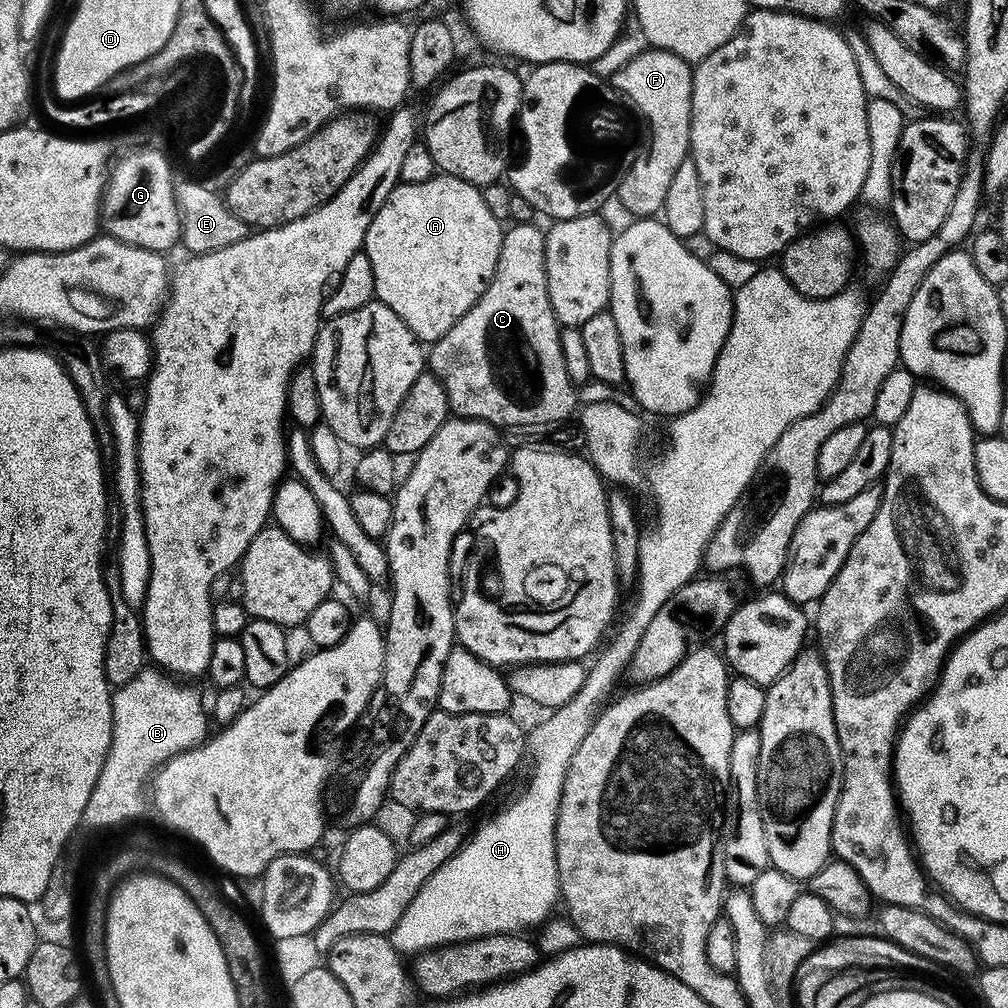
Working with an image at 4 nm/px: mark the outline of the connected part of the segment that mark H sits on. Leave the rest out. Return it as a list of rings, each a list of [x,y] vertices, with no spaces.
[[[774,266],[774,268],[761,267],[754,274],[754,278],[750,278],[750,282],[746,282],[745,284],[739,285],[739,287],[735,289],[734,299],[732,301],[732,325],[730,326],[730,334],[726,338],[726,342],[724,343],[724,345],[722,346],[722,350],[718,354],[718,358],[716,359],[716,365],[714,366],[714,370],[712,371],[712,379],[708,381],[706,385],[706,391],[703,393],[703,395],[701,395],[699,404],[697,404],[695,408],[690,409],[689,412],[684,412],[682,413],[682,415],[675,417],[675,419],[673,419],[671,423],[669,423],[672,425],[670,425],[668,428],[668,445],[665,446],[664,453],[662,453],[660,456],[660,461],[658,461],[657,464],[650,465],[649,468],[646,469],[644,472],[644,484],[646,487],[648,487],[648,496],[650,499],[652,499],[653,510],[656,511],[656,521],[653,522],[652,529],[650,529],[649,532],[647,529],[641,531],[640,533],[640,545],[638,546],[638,562],[636,563],[635,575],[635,584],[637,583],[636,601],[633,602],[632,609],[630,609],[629,612],[625,614],[624,621],[622,621],[622,616],[622,619],[619,621],[619,624],[621,623],[620,629],[618,629],[618,624],[618,627],[615,629],[615,631],[611,633],[611,636],[613,635],[612,640],[610,636],[610,639],[607,641],[607,644],[609,643],[608,646],[606,644],[604,647],[601,647],[599,649],[598,655],[595,657],[595,659],[591,661],[591,663],[593,662],[593,664],[590,664],[590,667],[588,668],[588,677],[586,678],[586,682],[582,686],[582,690],[578,690],[578,694],[574,694],[574,698],[572,698],[570,702],[566,702],[565,704],[563,704],[562,707],[549,711],[547,715],[545,715],[548,717],[546,717],[545,720],[542,721],[541,724],[533,730],[533,732],[529,731],[527,733],[526,748],[527,751],[530,753],[530,760],[532,756],[532,777],[529,778],[528,785],[526,785],[525,788],[522,789],[521,792],[518,793],[517,796],[514,797],[513,800],[510,801],[509,804],[501,810],[501,812],[494,813],[493,816],[490,817],[489,820],[486,821],[485,824],[482,825],[481,828],[473,834],[473,836],[470,836],[470,838],[465,839],[464,843],[460,845],[460,849],[457,850],[457,852],[454,853],[454,855],[451,856],[451,858],[447,862],[445,862],[442,865],[442,867],[439,868],[439,870],[436,871],[436,873],[434,873],[434,875],[431,878],[428,879],[428,881],[426,882],[426,886],[422,886],[422,890],[418,890],[418,894],[414,898],[414,902],[410,902],[410,906],[406,906],[406,914],[402,914],[402,918],[398,922],[398,926],[394,926],[394,930],[392,932],[389,932],[387,935],[388,940],[391,944],[393,944],[393,946],[396,947],[397,952],[401,954],[407,954],[407,952],[412,952],[411,954],[419,954],[421,952],[429,952],[431,948],[443,948],[446,944],[458,944],[461,940],[477,940],[478,938],[482,938],[483,936],[493,936],[494,934],[506,934],[507,932],[515,932],[517,934],[520,934],[523,933],[525,930],[528,930],[524,928],[534,927],[533,929],[535,929],[537,926],[543,925],[544,921],[549,919],[549,917],[551,917],[553,913],[555,913],[552,911],[554,911],[555,908],[558,908],[558,905],[561,903],[560,879],[558,878],[558,862],[556,861],[556,811],[558,810],[558,806],[560,805],[560,799],[562,798],[562,790],[564,789],[564,776],[565,774],[567,774],[570,762],[574,758],[574,750],[578,750],[578,746],[582,746],[582,738],[586,738],[586,734],[590,730],[590,726],[596,720],[597,716],[600,715],[602,711],[601,705],[603,705],[605,701],[607,701],[609,697],[613,695],[612,687],[615,686],[616,682],[620,678],[620,675],[622,675],[623,672],[625,675],[625,673],[629,671],[630,665],[632,663],[632,658],[634,656],[634,650],[638,646],[638,642],[642,642],[642,634],[646,634],[646,626],[650,626],[650,618],[654,618],[654,614],[658,614],[658,610],[666,602],[666,598],[670,598],[670,594],[674,594],[674,590],[678,590],[682,586],[686,586],[692,580],[697,579],[698,573],[701,571],[701,569],[699,570],[699,568],[702,568],[702,565],[704,564],[704,555],[706,554],[706,550],[708,549],[708,543],[710,542],[710,538],[713,534],[716,533],[716,531],[718,530],[718,526],[726,518],[726,514],[730,514],[730,510],[734,507],[735,504],[737,504],[740,501],[740,497],[743,496],[745,492],[749,491],[750,485],[753,483],[753,481],[757,479],[758,473],[760,471],[760,465],[763,464],[764,459],[768,456],[768,451],[775,446],[775,444],[778,442],[778,438],[782,438],[782,434],[786,434],[786,430],[789,426],[791,426],[791,424],[793,424],[794,422],[798,422],[798,418],[806,418],[810,414],[814,414],[815,412],[817,412],[817,410],[821,408],[824,404],[826,398],[836,388],[836,383],[840,381],[840,371],[842,370],[842,366],[844,365],[844,359],[846,358],[846,354],[850,350],[850,346],[854,342],[854,338],[856,337],[856,335],[858,334],[858,330],[862,326],[862,318],[864,317],[865,307],[866,300],[863,300],[863,298],[860,297],[858,293],[851,292],[851,290],[845,290],[843,292],[838,293],[836,296],[827,297],[825,300],[811,300],[811,298],[809,297],[804,297],[802,293],[799,293],[798,290],[796,290],[794,286],[790,284],[787,278],[784,277],[783,273],[781,272],[781,269],[776,266]]]

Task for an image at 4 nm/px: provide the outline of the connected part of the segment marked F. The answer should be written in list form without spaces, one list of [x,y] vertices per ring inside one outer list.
[[[649,47],[626,66],[622,66],[613,74],[610,83],[617,92],[620,92],[631,103],[633,109],[641,117],[648,119],[652,127],[652,145],[648,148],[648,156],[637,155],[628,167],[628,173],[620,179],[618,201],[631,215],[636,218],[652,218],[663,209],[666,202],[666,190],[670,187],[678,166],[690,156],[690,122],[692,121],[692,74],[694,68],[687,60],[678,58],[678,54],[670,54],[661,48]]]

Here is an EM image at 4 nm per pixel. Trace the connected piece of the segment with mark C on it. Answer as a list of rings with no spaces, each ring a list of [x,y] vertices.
[[[533,222],[531,224],[518,224],[513,223],[511,225],[512,229],[507,229],[504,232],[504,237],[502,238],[502,246],[500,247],[500,253],[498,254],[498,262],[496,263],[496,269],[494,270],[494,274],[492,275],[492,281],[486,286],[486,290],[481,294],[478,298],[478,302],[474,302],[474,306],[470,306],[470,310],[466,310],[466,314],[462,314],[462,318],[458,318],[458,322],[454,322],[454,326],[450,328],[450,330],[441,333],[435,340],[437,340],[432,348],[429,347],[426,362],[429,368],[429,371],[435,373],[435,375],[439,378],[441,382],[443,382],[444,389],[447,392],[448,405],[451,413],[458,418],[461,419],[469,419],[469,420],[482,420],[486,421],[488,424],[492,424],[497,428],[503,428],[503,426],[536,426],[538,424],[560,424],[568,419],[573,417],[575,410],[577,409],[578,403],[576,404],[576,392],[578,392],[575,384],[570,382],[570,376],[566,371],[565,359],[562,357],[562,348],[561,348],[561,338],[560,338],[560,329],[562,327],[559,320],[556,319],[556,315],[554,314],[554,310],[550,306],[550,294],[548,293],[548,283],[546,282],[546,258],[544,255],[546,254],[546,242],[544,241],[546,232],[542,227],[541,229],[538,226],[539,223]]]

